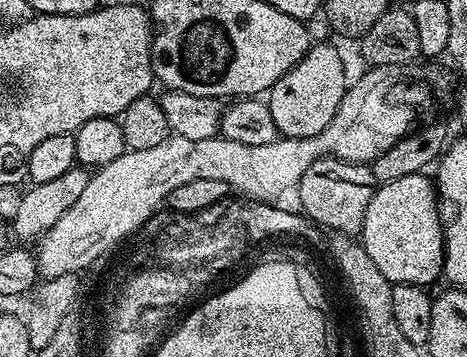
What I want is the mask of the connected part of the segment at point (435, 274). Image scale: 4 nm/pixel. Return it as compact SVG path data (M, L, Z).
M415 173L402 179L394 179L394 183L380 185L370 199L370 207L366 207L366 219L360 228L358 240L363 245L366 255L374 259L378 271L382 271L382 275L386 275L388 281L398 285L425 287L431 286L431 281L439 282L444 272L444 235L433 178L424 173Z

